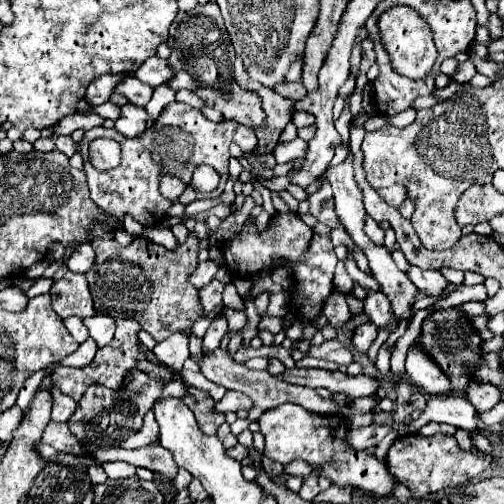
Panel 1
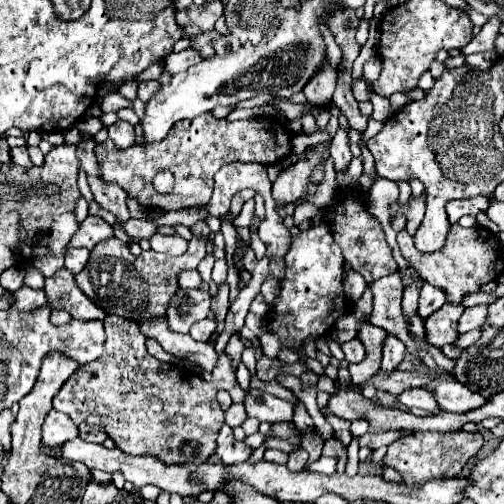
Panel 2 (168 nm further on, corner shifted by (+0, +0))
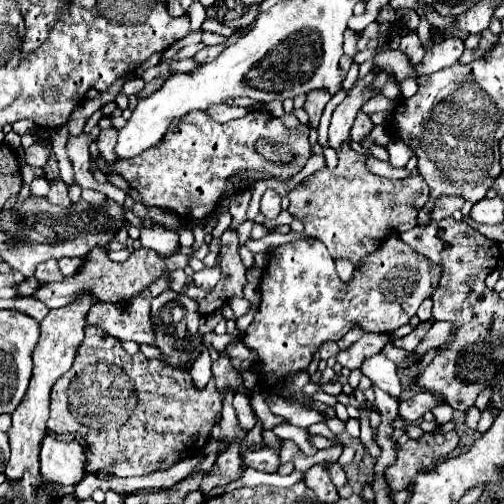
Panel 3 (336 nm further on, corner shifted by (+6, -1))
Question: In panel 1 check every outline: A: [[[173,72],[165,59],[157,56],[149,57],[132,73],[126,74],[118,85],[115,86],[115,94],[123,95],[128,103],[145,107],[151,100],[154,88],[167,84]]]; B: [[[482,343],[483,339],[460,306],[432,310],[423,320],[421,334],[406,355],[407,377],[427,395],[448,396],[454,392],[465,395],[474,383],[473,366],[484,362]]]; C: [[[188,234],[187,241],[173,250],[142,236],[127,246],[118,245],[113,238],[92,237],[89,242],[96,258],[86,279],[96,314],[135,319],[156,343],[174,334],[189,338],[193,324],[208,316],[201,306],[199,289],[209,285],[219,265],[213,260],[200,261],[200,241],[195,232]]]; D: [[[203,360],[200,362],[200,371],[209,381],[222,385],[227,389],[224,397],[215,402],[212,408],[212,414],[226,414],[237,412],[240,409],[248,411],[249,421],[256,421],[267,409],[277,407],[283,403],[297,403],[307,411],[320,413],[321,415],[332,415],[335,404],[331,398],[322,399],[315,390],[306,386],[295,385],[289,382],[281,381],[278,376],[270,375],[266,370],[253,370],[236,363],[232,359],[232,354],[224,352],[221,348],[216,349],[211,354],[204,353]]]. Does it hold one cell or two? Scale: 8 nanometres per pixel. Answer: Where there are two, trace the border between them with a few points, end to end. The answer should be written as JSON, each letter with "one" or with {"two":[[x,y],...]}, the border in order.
{"A":{"two":[[130,73],[142,82],[153,88]]},"B":{"two":[[415,341],[416,347],[448,379],[453,392]]},"C":{"two":[[200,262],[188,277],[188,280],[198,290]]},"D":{"two":[[227,390],[232,389],[243,393],[250,400],[251,406],[248,412]]}}

